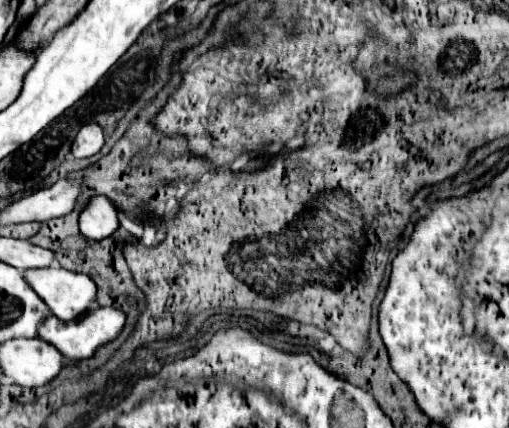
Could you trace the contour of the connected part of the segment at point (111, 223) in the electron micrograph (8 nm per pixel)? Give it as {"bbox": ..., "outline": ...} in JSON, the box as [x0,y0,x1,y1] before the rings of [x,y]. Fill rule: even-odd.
{"bbox":[78,196,118,240],"outline":[[[92,196],[78,218],[80,232],[90,240],[102,240],[118,230],[116,206],[106,196]]]}

